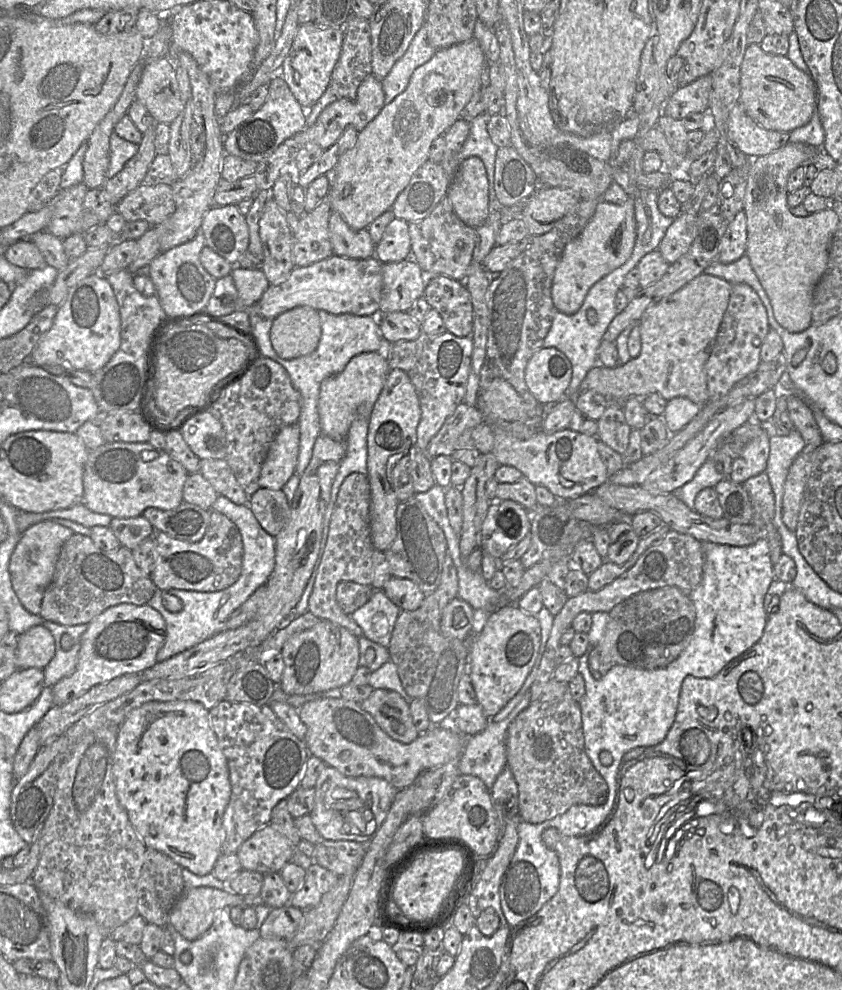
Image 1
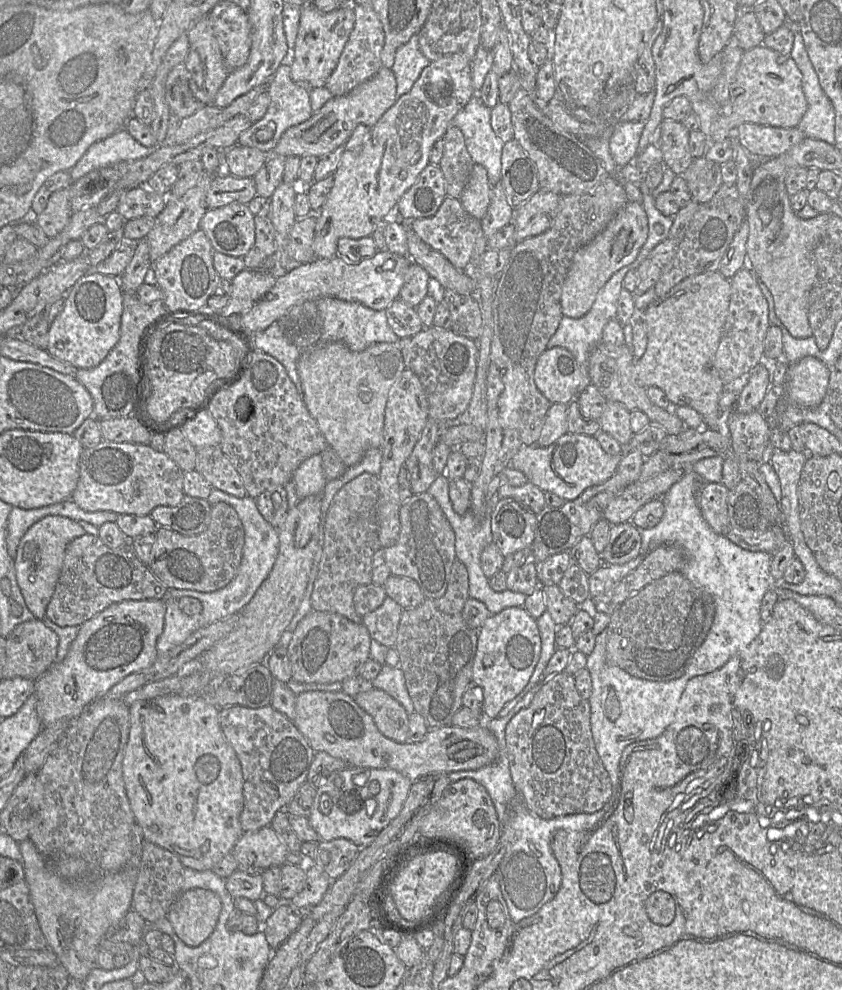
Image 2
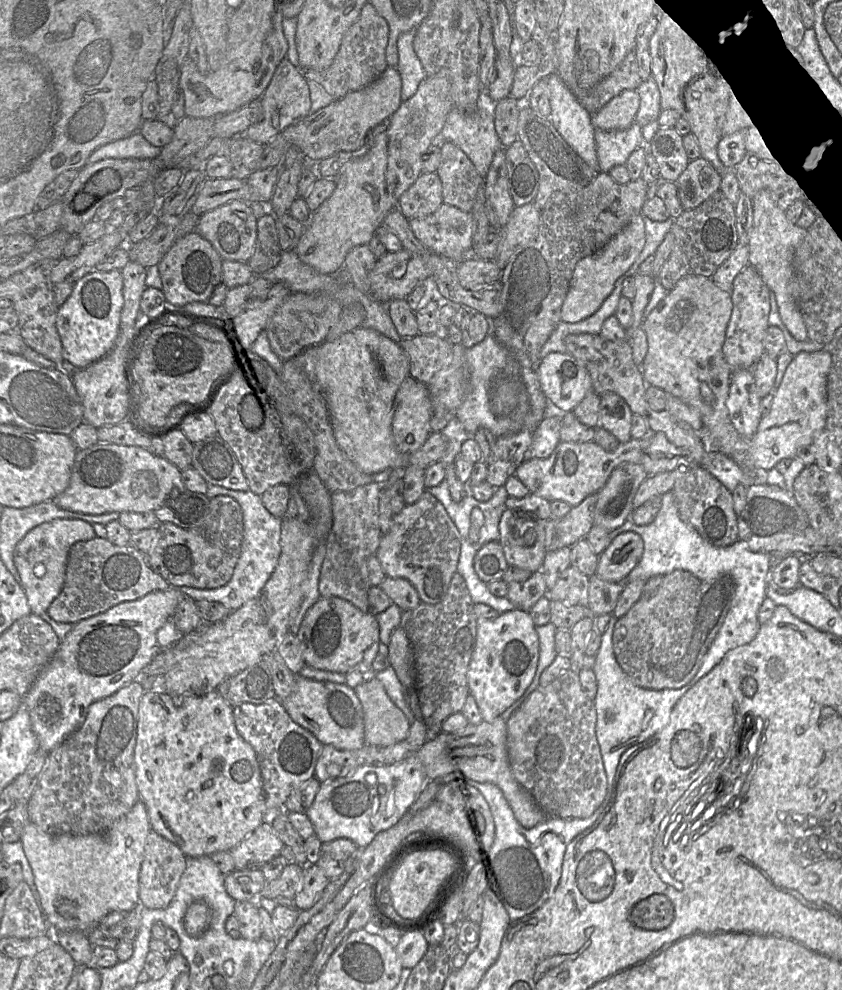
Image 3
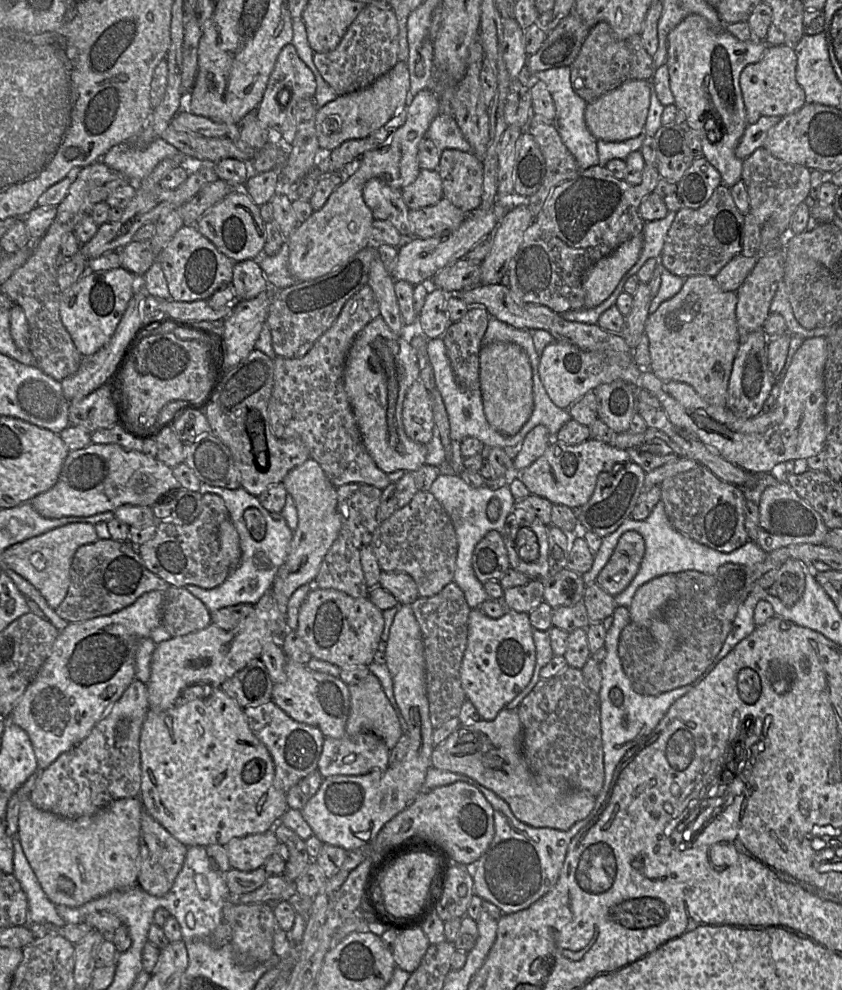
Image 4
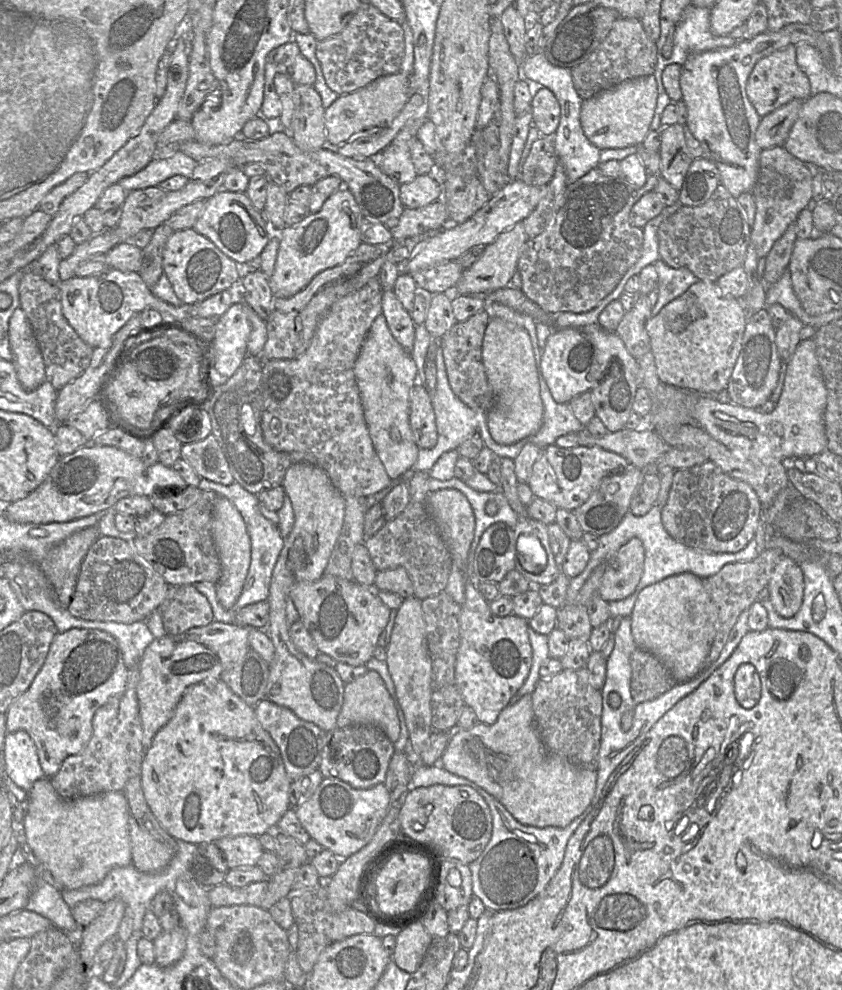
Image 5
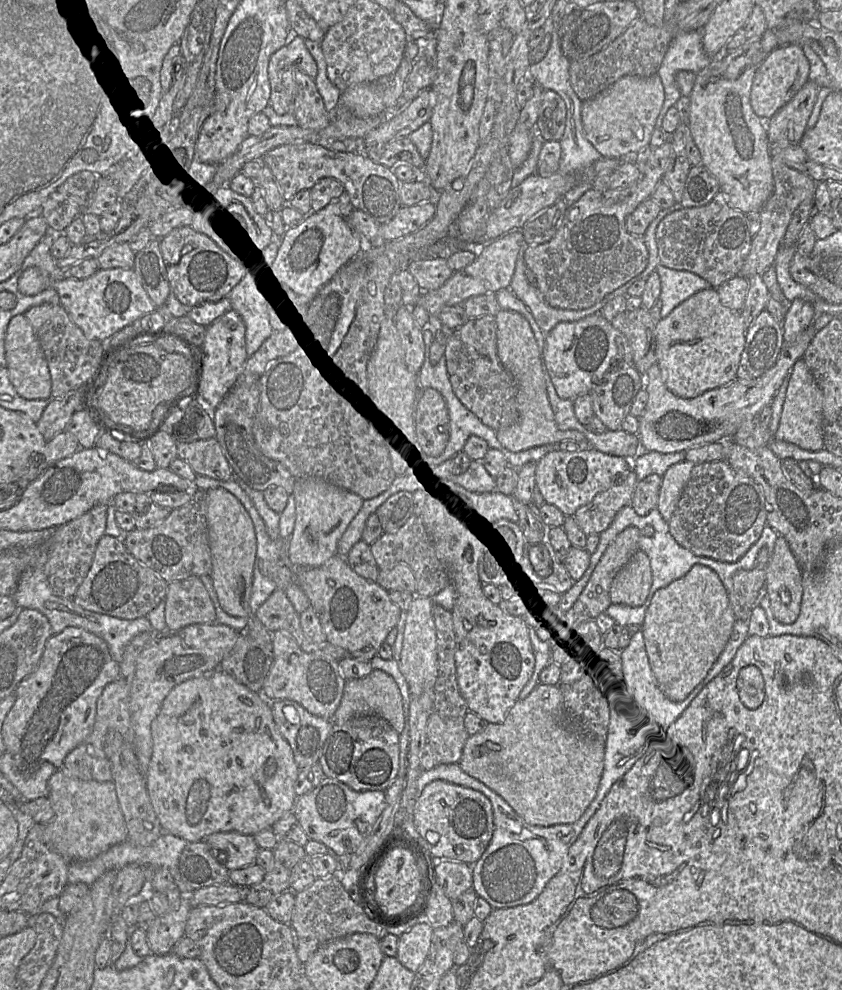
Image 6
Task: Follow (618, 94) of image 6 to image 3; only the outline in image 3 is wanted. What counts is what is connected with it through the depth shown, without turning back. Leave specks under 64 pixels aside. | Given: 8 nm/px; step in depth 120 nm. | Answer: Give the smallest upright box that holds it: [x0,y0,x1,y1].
[592,89,640,130]

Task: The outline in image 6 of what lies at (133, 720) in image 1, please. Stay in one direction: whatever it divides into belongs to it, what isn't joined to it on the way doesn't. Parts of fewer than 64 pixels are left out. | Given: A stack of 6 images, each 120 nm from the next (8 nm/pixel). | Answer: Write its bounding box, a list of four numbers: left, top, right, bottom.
[145,668,299,843]

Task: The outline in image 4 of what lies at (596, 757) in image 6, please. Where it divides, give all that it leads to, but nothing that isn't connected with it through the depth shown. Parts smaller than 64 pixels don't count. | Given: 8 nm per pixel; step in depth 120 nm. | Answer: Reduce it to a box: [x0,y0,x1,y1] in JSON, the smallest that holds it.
[431,708,596,830]

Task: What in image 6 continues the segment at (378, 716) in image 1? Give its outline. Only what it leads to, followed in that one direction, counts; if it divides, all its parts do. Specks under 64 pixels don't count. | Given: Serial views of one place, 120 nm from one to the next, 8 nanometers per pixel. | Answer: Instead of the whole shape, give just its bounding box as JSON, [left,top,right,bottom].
[332,669,404,733]

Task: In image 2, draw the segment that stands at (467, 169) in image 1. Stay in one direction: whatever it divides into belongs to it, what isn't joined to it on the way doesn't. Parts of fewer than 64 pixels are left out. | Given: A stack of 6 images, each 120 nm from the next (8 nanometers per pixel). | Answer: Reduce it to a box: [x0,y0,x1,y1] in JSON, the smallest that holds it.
[459,163,491,220]

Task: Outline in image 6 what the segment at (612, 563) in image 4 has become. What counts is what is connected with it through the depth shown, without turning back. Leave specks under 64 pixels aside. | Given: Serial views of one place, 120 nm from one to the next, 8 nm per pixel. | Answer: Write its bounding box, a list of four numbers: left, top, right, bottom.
[609,550,652,606]

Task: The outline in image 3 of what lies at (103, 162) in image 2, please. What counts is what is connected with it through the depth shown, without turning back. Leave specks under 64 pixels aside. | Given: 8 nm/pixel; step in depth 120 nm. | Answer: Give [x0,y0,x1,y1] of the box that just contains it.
[86,133,161,165]

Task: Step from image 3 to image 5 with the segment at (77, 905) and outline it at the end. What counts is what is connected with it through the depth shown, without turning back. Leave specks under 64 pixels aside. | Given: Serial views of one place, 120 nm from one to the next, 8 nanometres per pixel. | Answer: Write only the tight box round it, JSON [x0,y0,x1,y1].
[21,777,132,889]

